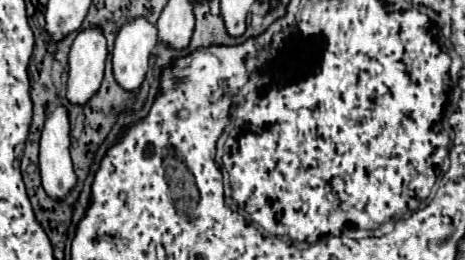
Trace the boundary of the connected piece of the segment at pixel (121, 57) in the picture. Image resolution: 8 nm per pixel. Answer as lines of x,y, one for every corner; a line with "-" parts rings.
145,17
129,19
115,39
113,73
117,83
127,91
137,91
145,73
153,47
159,41
159,31

